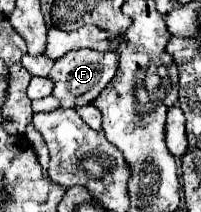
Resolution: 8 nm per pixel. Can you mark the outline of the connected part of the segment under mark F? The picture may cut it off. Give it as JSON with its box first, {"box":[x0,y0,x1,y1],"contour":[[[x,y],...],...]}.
{"box":[48,49,118,109],"contour":[[[92,49],[70,51],[64,57],[56,59],[48,77],[54,81],[52,95],[60,101],[60,109],[82,107],[82,105],[92,103],[98,97],[98,93],[116,75],[116,65],[118,65],[118,59],[114,57],[114,53],[98,53],[98,51],[92,51]]]}

